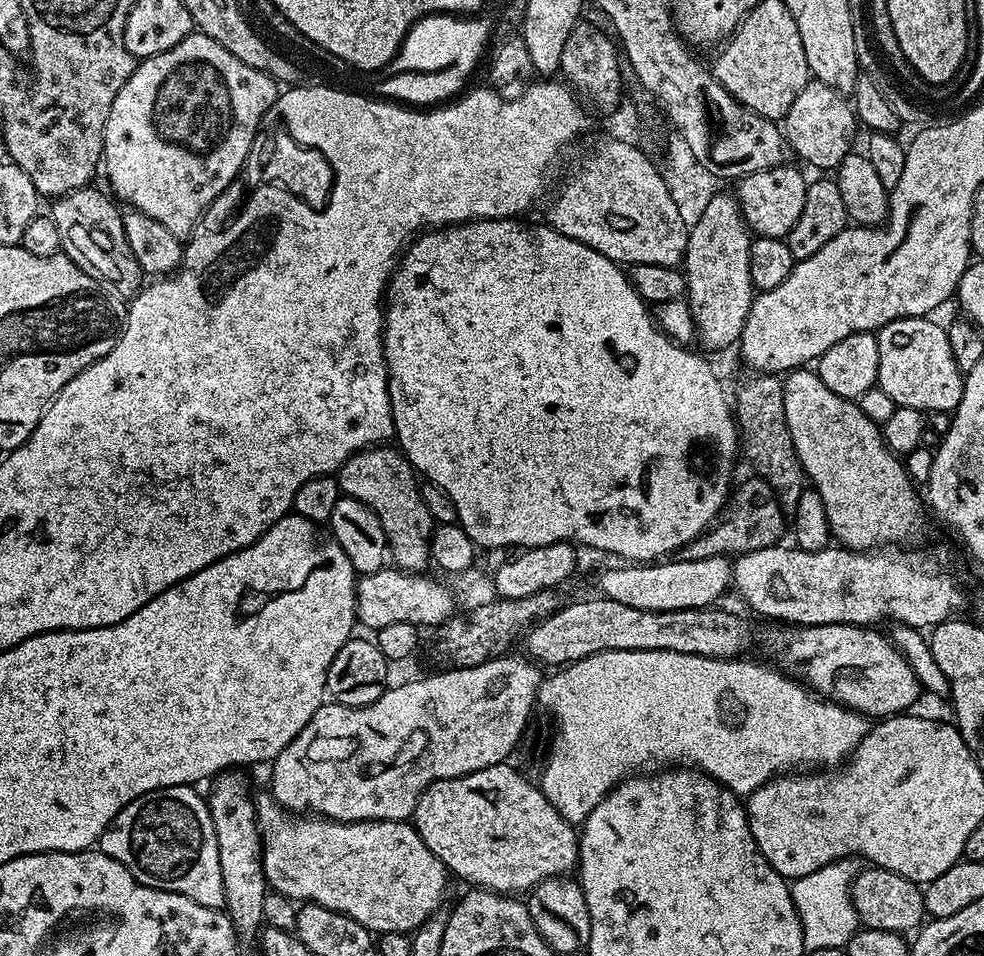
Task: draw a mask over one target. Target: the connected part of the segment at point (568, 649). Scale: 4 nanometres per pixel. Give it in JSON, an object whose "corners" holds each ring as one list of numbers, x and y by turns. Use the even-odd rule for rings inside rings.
{"corners":[[607,598,599,599,580,600,577,604,565,603,552,616,535,623,527,630,522,640,528,647,527,655,541,665,564,666,569,662,610,650,666,650,667,652,685,652,695,656,714,656,720,660,740,658,751,653,748,652,752,648,751,626,738,613,723,612,720,606,655,612,654,610,634,610,634,606,622,606,622,602,614,602]]}

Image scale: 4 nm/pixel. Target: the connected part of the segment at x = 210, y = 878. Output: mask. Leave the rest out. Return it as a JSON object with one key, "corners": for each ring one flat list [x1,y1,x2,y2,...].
{"corners":[[187,784,155,788,150,794,134,798,110,822,98,841,99,851,110,858,122,862,139,884,157,888,163,892,182,894,207,908,223,909,224,887,222,886,222,866,218,866,218,838,214,834,214,822,208,809,208,801,196,793,195,787]]}

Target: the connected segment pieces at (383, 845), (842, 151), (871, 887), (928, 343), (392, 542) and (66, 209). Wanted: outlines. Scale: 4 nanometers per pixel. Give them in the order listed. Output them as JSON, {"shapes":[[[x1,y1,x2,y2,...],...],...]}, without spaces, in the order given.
{"shapes":[[[264,794,264,796,257,795,255,802,256,820,260,824,264,878,267,880,268,887,273,893,280,893,293,902,311,902,318,906,326,906,330,910,340,912,343,916,354,918,354,922,358,922,373,934,383,934,386,932,407,932,411,934,421,924,426,923,443,905,440,903,444,900,444,887,447,886,448,880,450,881,450,873,438,857,430,854,430,846,426,846,426,842,422,842,422,838,416,833,416,829,411,823,403,820,354,820,345,822,343,820,321,818,315,814,293,814,281,808,280,803,270,794]],[[815,78,809,79,808,85,794,98,794,106,784,116,782,131,791,151,796,152,808,164,816,168,834,170,853,151,852,135,858,129,855,111,847,99,835,88,826,86]],[[864,866,857,871,852,879,852,905,857,921,873,932,908,934,919,929,926,920,926,896,921,885,885,868]],[[928,316,898,318,876,333,878,342,877,385,896,403,898,408,913,408,925,414,934,412,953,413,962,402,965,373,961,372,958,362,954,362,954,352,950,350,950,338,945,325,935,324]],[[373,446,364,448,361,452,356,452,351,458,340,467,338,479,340,481,340,491,343,495,354,498,358,502,362,502,366,506,370,506,370,510,374,510,374,514,378,514,378,518,382,522,382,530,388,539,388,556,391,563,399,568,402,572,423,573,424,568,432,557,432,534,434,531,434,521,430,510,426,510,426,502,420,493,420,484,418,483,417,473,411,464,408,463,403,452,392,446]],[[96,186,79,188,69,196,59,197,53,203,56,205,50,209,50,215,54,226,58,226,58,238,63,255,69,256,82,270,86,270,86,274,90,274,113,292,131,298,140,291,145,283,146,274,141,270,138,258,134,258,130,242,126,242,121,209,116,209,117,201,105,192,99,192]]]}

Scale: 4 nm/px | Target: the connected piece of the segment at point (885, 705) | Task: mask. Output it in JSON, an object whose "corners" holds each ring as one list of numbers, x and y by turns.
{"corners":[[780,622,765,625,756,640,769,656,767,659,825,700,852,708,869,718,887,718,907,713,911,709,908,707,922,696,920,679,910,668,910,662,906,662,885,633,883,636,875,632,875,627,858,624,785,626]]}

